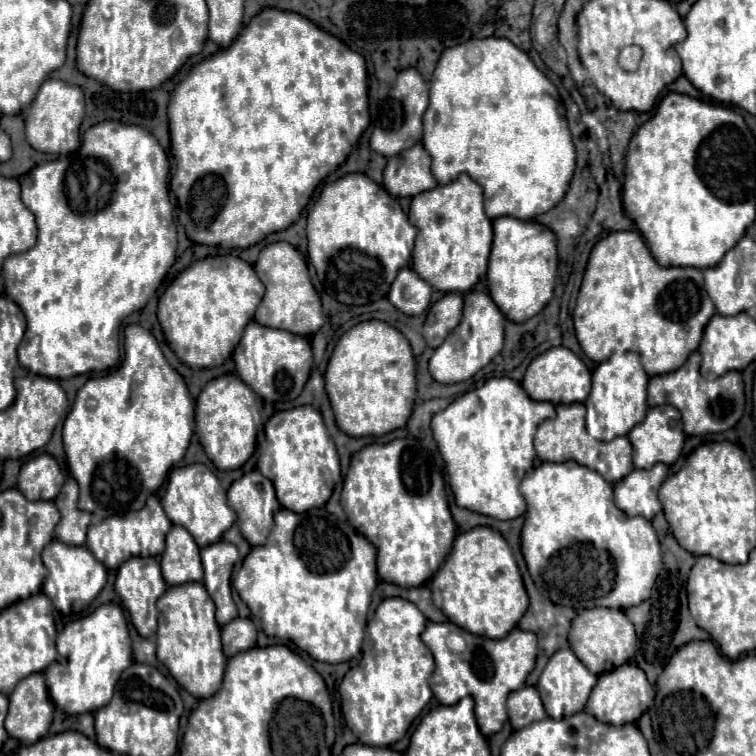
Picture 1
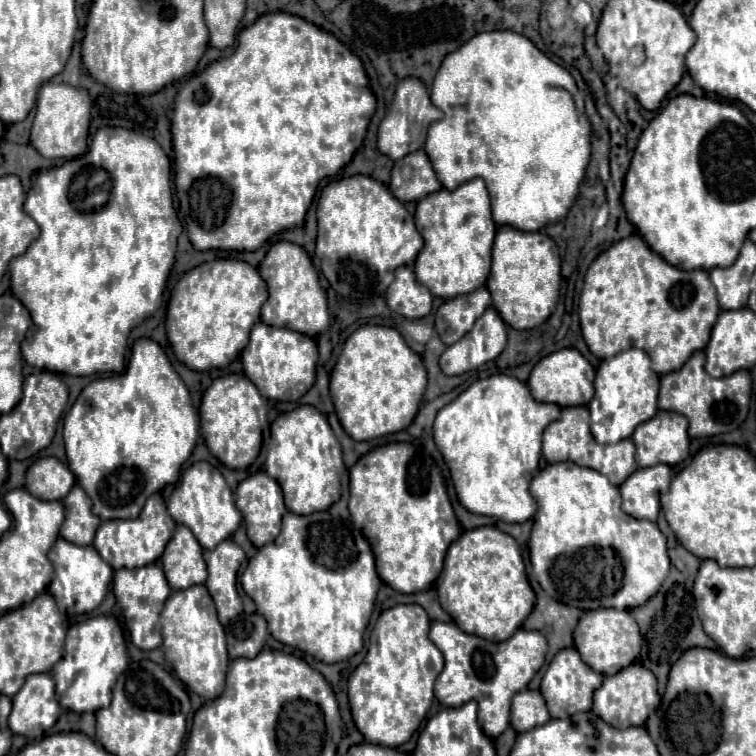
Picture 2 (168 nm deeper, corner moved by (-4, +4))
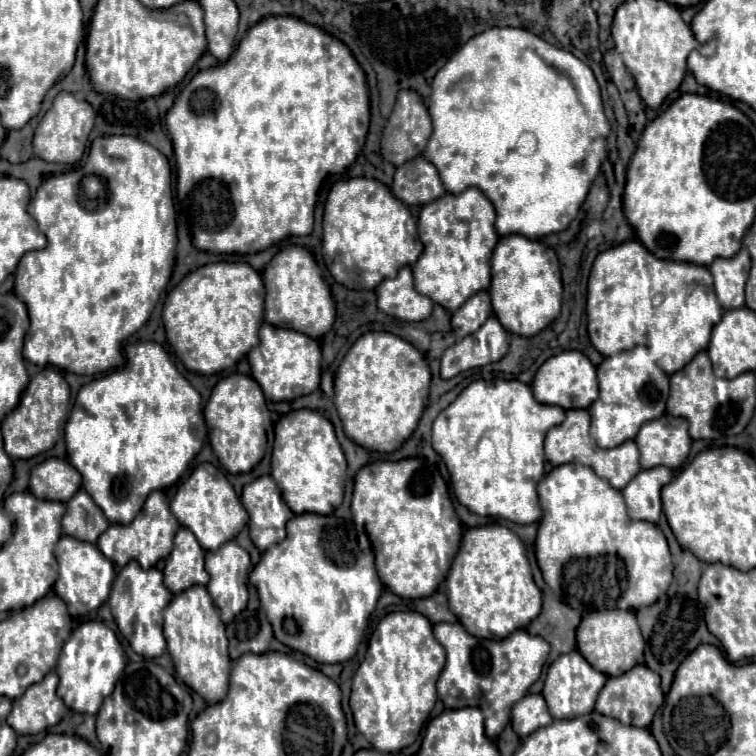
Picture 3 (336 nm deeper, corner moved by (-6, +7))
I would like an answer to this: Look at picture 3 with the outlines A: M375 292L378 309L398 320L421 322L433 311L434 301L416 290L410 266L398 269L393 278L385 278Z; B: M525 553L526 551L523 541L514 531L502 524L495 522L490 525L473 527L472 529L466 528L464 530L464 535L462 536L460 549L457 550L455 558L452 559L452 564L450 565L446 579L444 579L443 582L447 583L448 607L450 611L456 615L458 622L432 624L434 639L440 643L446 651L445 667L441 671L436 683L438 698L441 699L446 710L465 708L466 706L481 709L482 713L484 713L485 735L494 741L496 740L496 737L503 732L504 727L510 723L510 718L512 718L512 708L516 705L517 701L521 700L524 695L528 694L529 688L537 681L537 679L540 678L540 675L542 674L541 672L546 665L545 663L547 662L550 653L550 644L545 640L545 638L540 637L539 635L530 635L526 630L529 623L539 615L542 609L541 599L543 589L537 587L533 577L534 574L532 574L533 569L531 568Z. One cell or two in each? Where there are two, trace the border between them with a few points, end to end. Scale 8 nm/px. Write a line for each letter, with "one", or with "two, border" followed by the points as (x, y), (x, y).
A: one
B: two, border (458, 622), (474, 636), (481, 638), (499, 639), (518, 628), (525, 630)

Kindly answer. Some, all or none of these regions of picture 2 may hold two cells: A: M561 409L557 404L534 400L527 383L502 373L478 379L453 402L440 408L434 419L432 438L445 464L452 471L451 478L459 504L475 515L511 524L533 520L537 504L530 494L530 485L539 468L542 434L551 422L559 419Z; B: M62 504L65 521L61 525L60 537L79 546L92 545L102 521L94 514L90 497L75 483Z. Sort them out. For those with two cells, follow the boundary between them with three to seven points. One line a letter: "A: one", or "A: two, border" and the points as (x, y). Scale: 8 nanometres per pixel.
A: one
B: one

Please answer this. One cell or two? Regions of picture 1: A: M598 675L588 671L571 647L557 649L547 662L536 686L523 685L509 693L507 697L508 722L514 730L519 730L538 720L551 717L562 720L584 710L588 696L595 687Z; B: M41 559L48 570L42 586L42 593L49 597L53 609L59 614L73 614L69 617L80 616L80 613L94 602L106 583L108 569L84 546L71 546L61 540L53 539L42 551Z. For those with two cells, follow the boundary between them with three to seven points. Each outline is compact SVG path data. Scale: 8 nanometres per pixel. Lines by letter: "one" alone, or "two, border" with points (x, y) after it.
A: two, border (536, 686), (545, 713), (548, 716)
B: one

